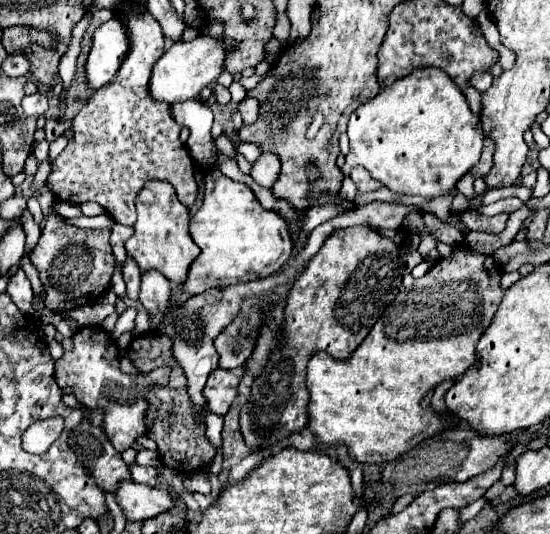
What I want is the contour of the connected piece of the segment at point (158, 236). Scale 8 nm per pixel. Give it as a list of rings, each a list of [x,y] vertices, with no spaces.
[[[150,180],[136,200],[136,210],[138,220],[134,224],[134,236],[126,240],[128,256],[136,260],[140,272],[158,270],[172,284],[182,284],[188,278],[190,264],[200,254],[200,248],[194,244],[188,232],[190,224],[188,208],[178,202],[178,198],[174,196],[174,188],[170,188],[170,184]]]

